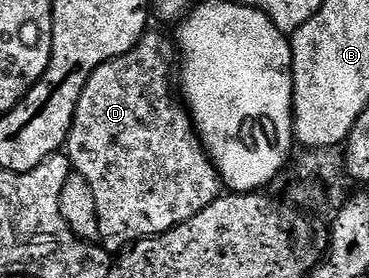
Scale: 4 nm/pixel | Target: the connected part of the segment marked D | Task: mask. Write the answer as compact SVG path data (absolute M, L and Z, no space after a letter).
M155 29L148 30L146 35L139 38L137 45L133 49L129 49L129 53L125 53L121 57L117 57L95 70L93 77L89 77L89 81L77 101L73 125L69 129L69 137L65 144L65 154L71 162L74 174L85 177L85 181L89 181L89 189L93 189L93 197L97 201L99 239L104 250L110 253L122 252L124 249L138 243L140 239L149 239L152 235L163 235L166 231L171 231L177 225L181 225L193 217L197 217L197 213L201 213L201 209L208 207L221 194L219 173L211 166L203 150L203 145L199 141L190 114L184 110L180 100L176 96L176 100L171 96L173 67L171 71L171 63L167 60L167 54L170 51L172 54L173 43L168 36L167 39L163 35L158 35Z

